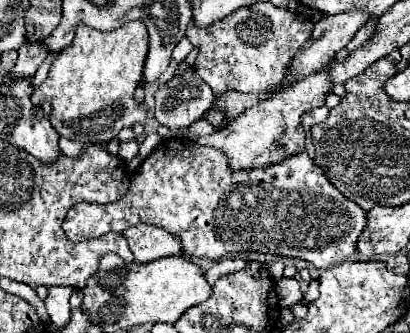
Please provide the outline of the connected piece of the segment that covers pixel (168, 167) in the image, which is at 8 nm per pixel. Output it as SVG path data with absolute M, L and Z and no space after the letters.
M170 138L170 140L162 140L162 142L156 146L156 150L140 164L140 168L136 170L136 176L132 176L132 180L130 180L128 192L126 192L120 200L116 200L116 202L112 202L112 204L104 204L104 206L100 206L100 204L86 204L86 202L76 204L76 206L72 206L72 208L68 210L62 228L64 228L64 232L66 232L68 238L72 238L74 242L80 242L80 240L88 240L88 238L98 238L98 236L108 234L108 232L118 232L118 234L120 234L120 232L124 232L126 228L136 226L136 224L140 224L140 222L160 226L160 228L164 228L166 232L170 232L170 234L174 234L176 238L180 238L180 242L182 242L182 252L184 252L186 256L198 256L198 258L218 260L218 258L222 258L222 256L226 256L226 254L230 254L230 252L254 250L254 252L270 252L270 254L280 254L280 256L304 258L304 260L312 262L316 268L322 268L322 270L324 270L324 268L330 268L330 266L334 266L334 264L338 264L338 262L348 260L348 256L356 250L356 240L358 240L360 232L362 232L364 226L366 226L366 212L364 212L360 206L356 206L354 202L350 202L346 196L342 196L342 194L326 180L326 176L322 174L322 170L314 164L314 160L312 160L306 152L300 152L300 154L288 158L286 162L280 162L280 164L274 164L274 166L268 166L268 168L230 170L228 158L226 158L222 152L212 150L212 148L206 148L206 146L200 146L200 144L196 144L196 142L188 140L188 138Z

